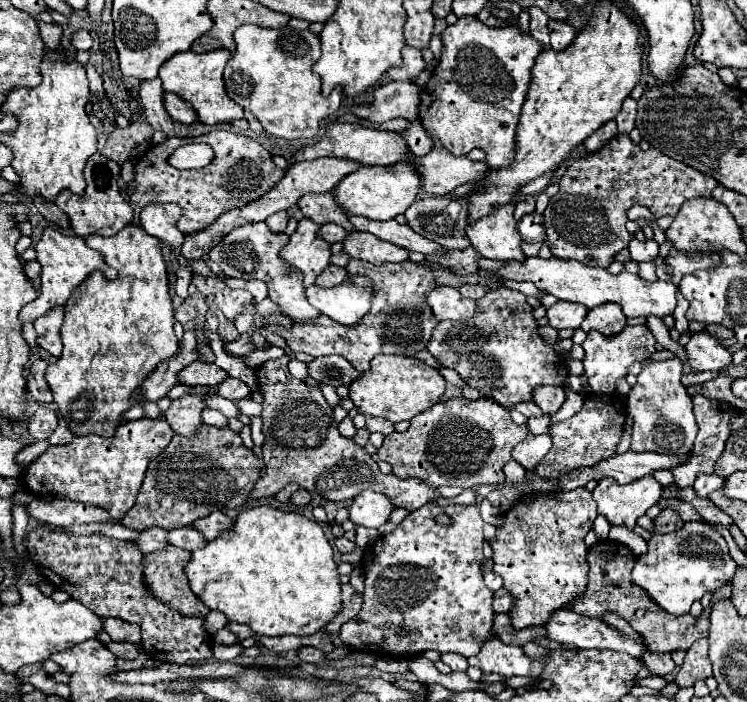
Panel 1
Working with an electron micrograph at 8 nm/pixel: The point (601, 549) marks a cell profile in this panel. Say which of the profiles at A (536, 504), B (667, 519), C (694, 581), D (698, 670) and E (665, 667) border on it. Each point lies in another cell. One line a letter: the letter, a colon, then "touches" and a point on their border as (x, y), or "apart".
A: touches (587, 578)
B: apart
C: touches (649, 596)
D: touches (694, 642)
E: touches (658, 652)

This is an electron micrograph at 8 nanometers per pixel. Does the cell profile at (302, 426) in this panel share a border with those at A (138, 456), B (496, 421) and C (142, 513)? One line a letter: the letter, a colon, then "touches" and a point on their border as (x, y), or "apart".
A: apart
B: touches (416, 478)
C: touches (259, 478)

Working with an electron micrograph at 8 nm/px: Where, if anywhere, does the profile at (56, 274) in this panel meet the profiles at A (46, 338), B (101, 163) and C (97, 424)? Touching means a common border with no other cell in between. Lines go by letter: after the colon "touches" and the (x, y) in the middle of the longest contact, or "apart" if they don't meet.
A: touches (48, 311)
B: touches (77, 235)
C: touches (95, 271)

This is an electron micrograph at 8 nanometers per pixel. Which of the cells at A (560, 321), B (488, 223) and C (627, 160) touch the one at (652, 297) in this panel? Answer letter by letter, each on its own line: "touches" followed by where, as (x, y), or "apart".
A: touches (574, 303)
B: touches (516, 260)
C: touches (579, 261)

